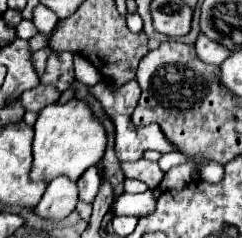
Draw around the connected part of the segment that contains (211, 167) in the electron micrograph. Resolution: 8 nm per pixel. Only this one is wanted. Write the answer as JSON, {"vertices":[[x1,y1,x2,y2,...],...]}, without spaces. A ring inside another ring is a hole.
{"vertices":[[204,162,202,164,202,168,200,168,200,172,204,174,204,180,206,182,210,182,210,184,216,184,216,182,220,182,222,180,222,176,224,176,224,168,222,166,218,166,216,162]]}

